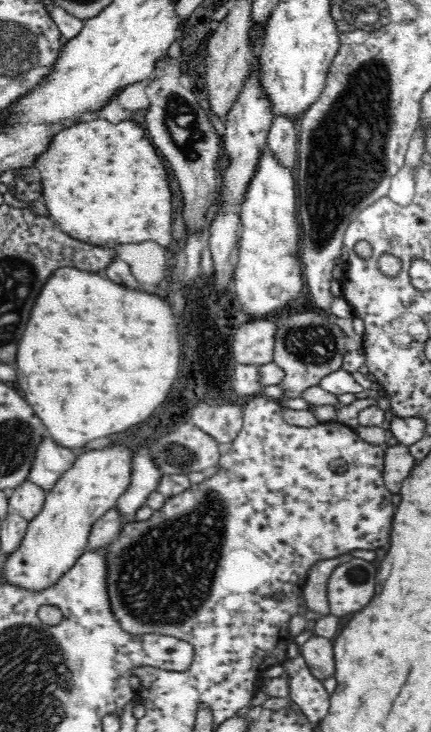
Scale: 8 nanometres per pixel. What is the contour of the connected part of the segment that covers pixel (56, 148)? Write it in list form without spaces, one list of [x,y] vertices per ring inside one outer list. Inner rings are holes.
[[[92,119],[71,125],[57,134],[47,154],[38,156],[34,170],[43,187],[44,202],[50,218],[71,237],[100,246],[150,241],[165,249],[170,246],[172,192],[166,179],[166,169],[146,130],[142,130],[137,121],[112,124],[108,120]]]

